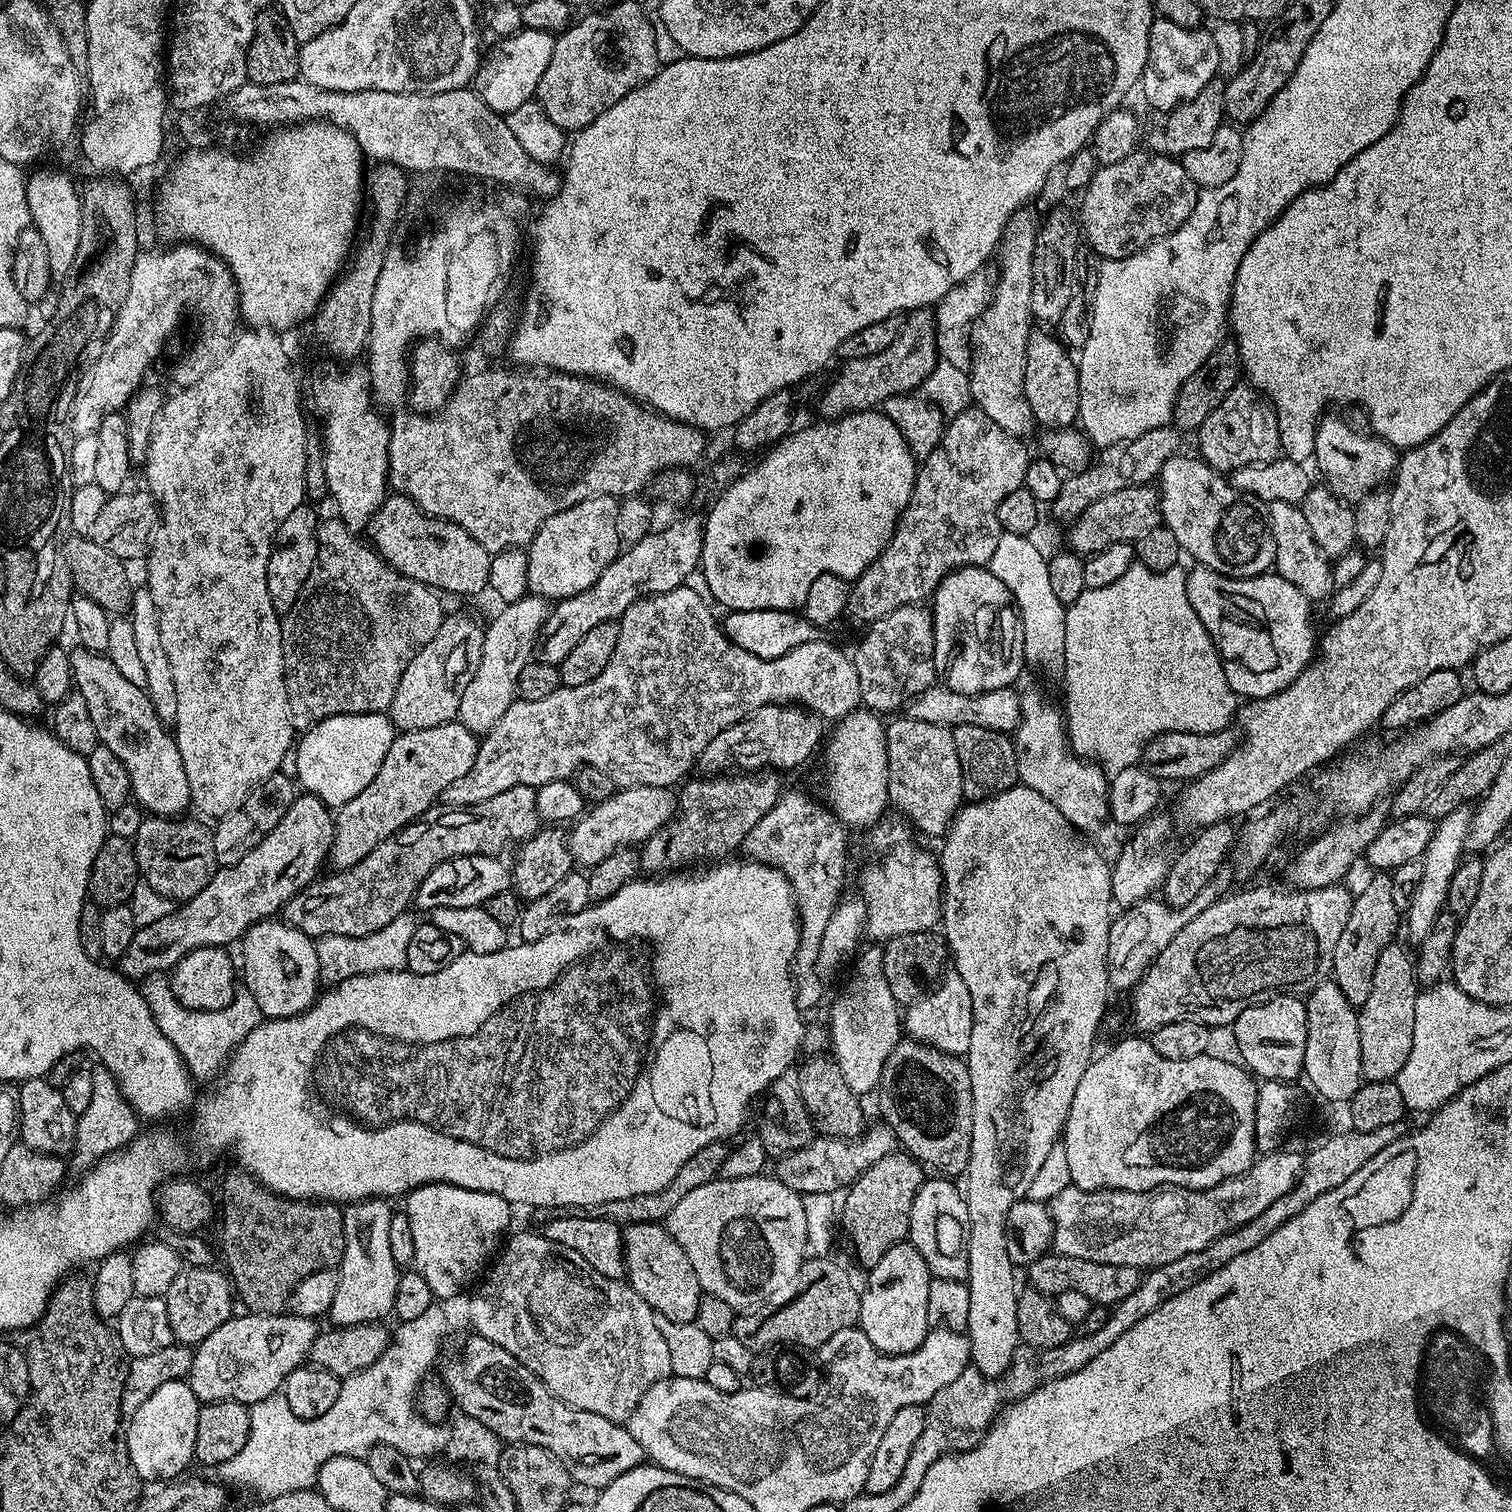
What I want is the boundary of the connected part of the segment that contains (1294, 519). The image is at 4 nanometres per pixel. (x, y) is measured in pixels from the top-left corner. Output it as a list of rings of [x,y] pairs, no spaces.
[[[1271,501],[1267,505],[1268,518],[1272,521],[1274,546],[1276,547],[1275,575],[1286,578],[1286,582],[1298,586],[1302,594],[1313,602],[1327,601],[1334,589],[1332,587],[1332,564],[1329,557],[1314,542],[1314,534],[1310,534],[1310,526],[1306,522],[1306,514],[1299,504]]]

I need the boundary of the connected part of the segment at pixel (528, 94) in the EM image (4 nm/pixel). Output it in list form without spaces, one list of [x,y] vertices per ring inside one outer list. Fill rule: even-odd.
[[[522,28],[516,35],[501,37],[481,57],[479,70],[473,77],[472,88],[496,113],[507,116],[535,97],[538,82],[554,54],[556,36],[548,31]]]

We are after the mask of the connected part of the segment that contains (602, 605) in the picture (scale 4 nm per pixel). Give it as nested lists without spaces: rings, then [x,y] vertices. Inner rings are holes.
[[[684,516],[665,528],[657,527],[649,531],[636,544],[625,547],[602,574],[598,574],[598,582],[570,598],[559,601],[549,611],[546,622],[540,628],[540,636],[536,639],[534,659],[559,666],[578,646],[579,640],[586,638],[594,626],[602,626],[602,622],[619,621],[634,602],[645,596],[657,596],[675,588],[687,585],[690,574],[700,568],[700,555],[704,541],[704,520],[696,516]]]

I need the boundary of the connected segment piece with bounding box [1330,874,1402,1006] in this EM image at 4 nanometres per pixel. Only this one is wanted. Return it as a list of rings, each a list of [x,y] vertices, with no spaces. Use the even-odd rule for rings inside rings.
[[[1391,875],[1373,876],[1376,877],[1360,893],[1355,893],[1350,918],[1346,918],[1346,926],[1338,937],[1338,946],[1334,946],[1330,976],[1353,1006],[1366,1002],[1374,987],[1374,966],[1378,966],[1378,954],[1382,954],[1382,950],[1386,950],[1386,946],[1397,939],[1396,927],[1402,924],[1402,914],[1398,906],[1394,906]]]

